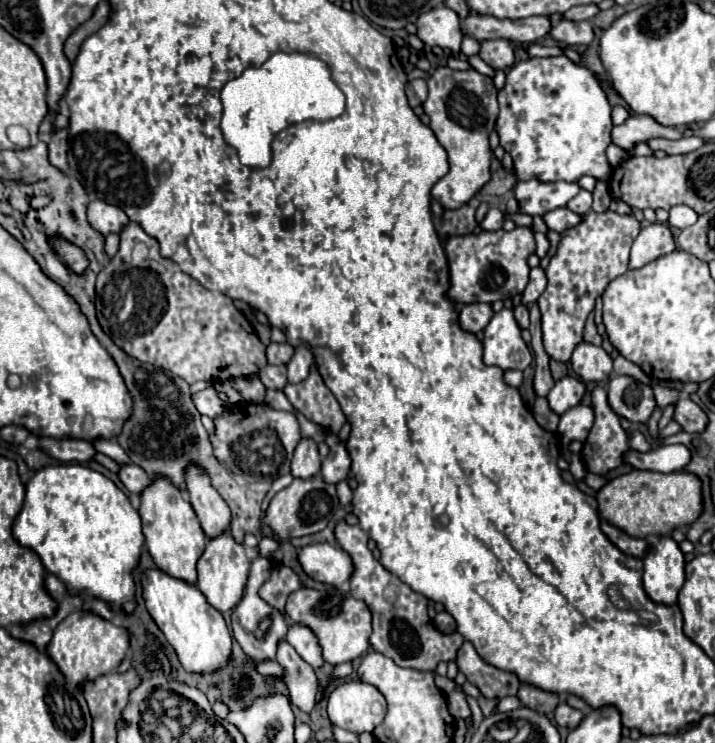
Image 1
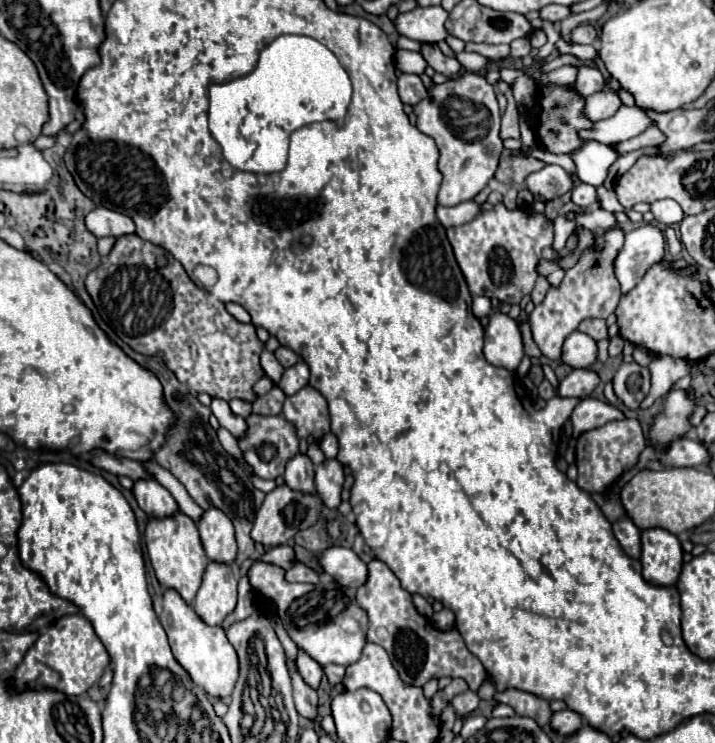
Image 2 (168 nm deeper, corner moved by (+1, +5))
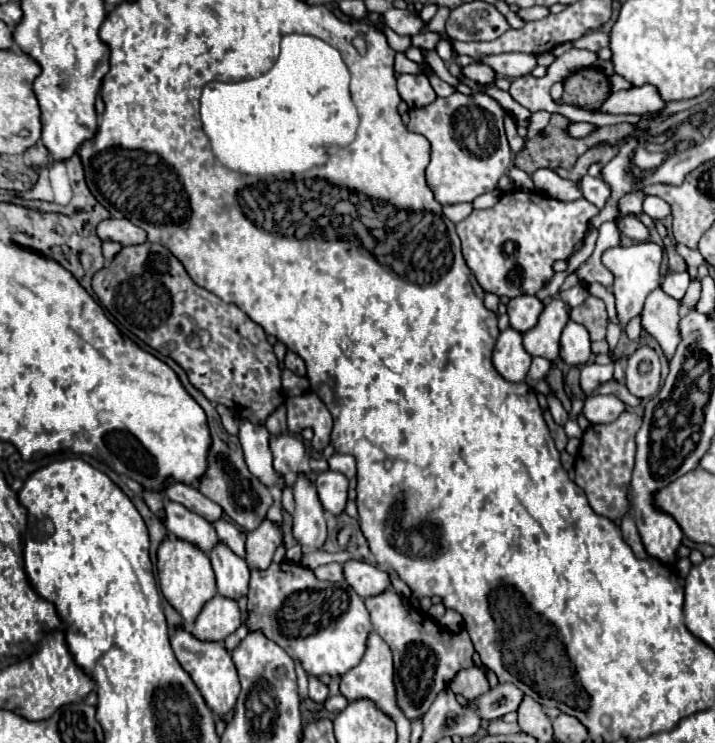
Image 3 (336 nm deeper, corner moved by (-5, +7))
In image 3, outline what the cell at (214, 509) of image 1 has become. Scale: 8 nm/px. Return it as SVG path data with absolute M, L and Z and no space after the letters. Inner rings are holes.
M219 543L209 553L209 561L215 571L219 595L229 597L233 601L239 601L241 597L247 595L249 569L245 567L245 561L241 557L233 555L233 551L229 551L229 547L225 547L225 543Z

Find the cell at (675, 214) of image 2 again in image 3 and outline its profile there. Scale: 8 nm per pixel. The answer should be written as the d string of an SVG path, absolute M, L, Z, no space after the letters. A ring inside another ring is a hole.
M645 195L645 199L643 199L643 213L653 217L653 219L663 219L663 217L669 215L669 205L663 199L655 197L655 195Z

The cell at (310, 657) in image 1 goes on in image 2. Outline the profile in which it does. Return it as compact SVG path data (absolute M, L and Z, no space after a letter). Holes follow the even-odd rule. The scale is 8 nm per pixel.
M299 649L297 665L299 665L299 673L303 675L303 679L305 679L313 689L317 689L317 687L319 687L319 681L321 681L321 677L323 677L323 667L321 667L313 657L309 657L303 649Z

